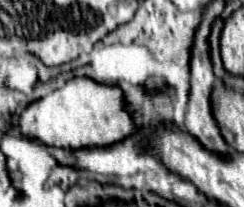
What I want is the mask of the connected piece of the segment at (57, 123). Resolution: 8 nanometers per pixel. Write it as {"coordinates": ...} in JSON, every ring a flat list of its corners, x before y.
{"coordinates":[[86,77,70,79,60,91,46,95,40,101,34,101,20,117,18,127,24,137,38,139,50,147,64,149,92,149,106,147,116,141,134,135,132,117,124,111,122,91,118,87,100,85]]}

